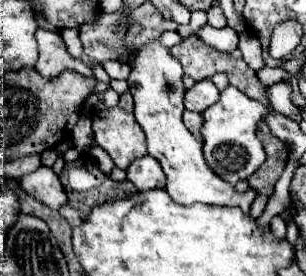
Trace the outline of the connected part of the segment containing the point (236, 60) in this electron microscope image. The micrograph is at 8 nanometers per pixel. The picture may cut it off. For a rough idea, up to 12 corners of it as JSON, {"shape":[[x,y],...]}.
{"shape":[[199,36],[171,48],[185,74],[207,80],[227,74],[231,86],[269,106],[269,86],[239,48],[219,52]]}

